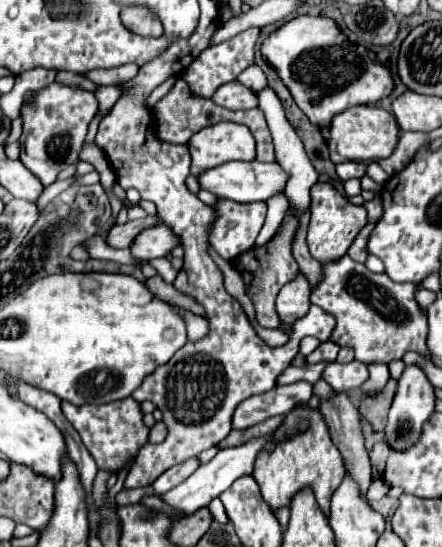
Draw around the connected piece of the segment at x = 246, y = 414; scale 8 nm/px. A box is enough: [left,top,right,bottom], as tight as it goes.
[233,381,313,429]

